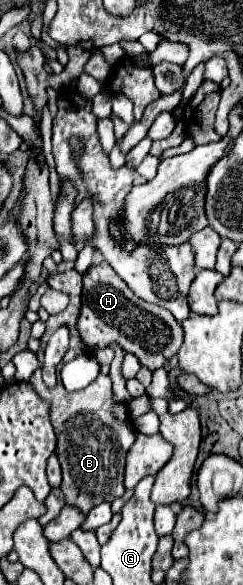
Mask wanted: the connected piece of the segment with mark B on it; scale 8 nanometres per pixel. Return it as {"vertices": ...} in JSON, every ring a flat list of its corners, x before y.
{"vertices":[[40,370,30,378,36,394,50,406,50,422,58,436,56,454,62,466,62,492,68,506,78,508,88,514,94,506,102,502,114,502,114,498,124,494,124,458,136,438,130,426,126,404,114,402,112,380,100,376,84,390,68,392,62,384,56,388,46,388]]}

